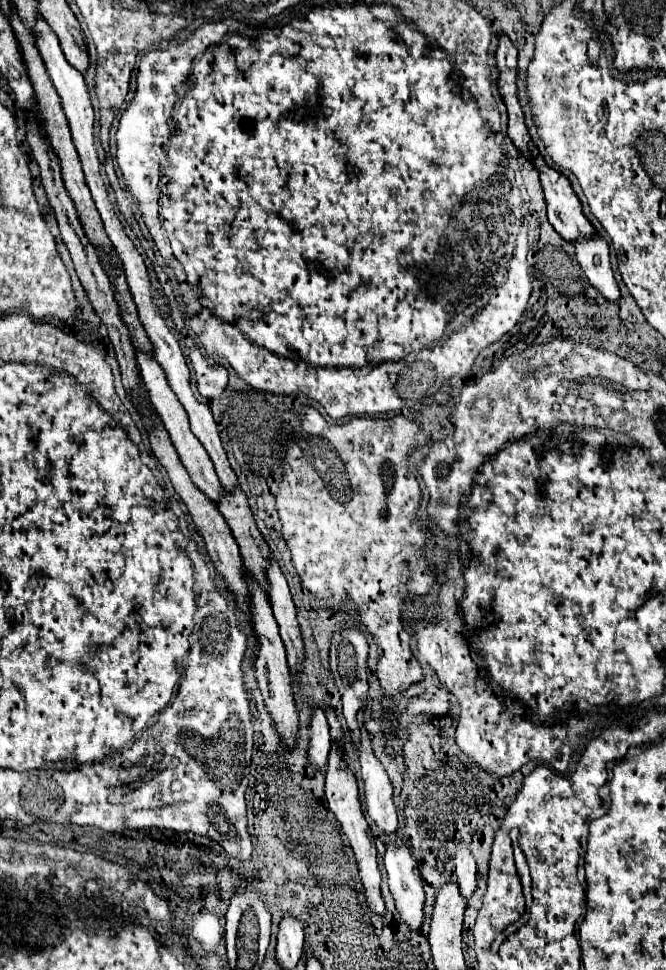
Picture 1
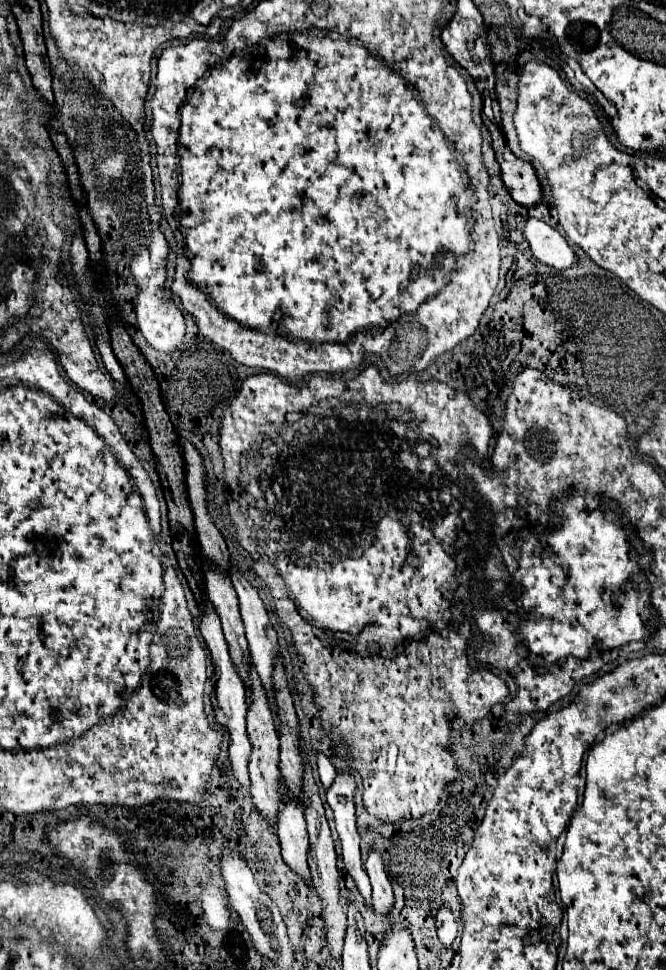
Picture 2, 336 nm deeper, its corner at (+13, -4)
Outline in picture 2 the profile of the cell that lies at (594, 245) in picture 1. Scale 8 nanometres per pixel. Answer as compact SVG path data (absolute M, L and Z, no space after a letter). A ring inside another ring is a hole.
M528 218L522 234L528 240L532 256L538 262L552 266L552 268L558 268L558 270L570 268L576 262L574 250L570 248L568 240L564 236L560 236L546 222L536 220L536 218Z

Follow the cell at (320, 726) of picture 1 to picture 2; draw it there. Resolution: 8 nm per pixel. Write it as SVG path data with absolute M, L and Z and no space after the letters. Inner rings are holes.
M318 754L318 776L320 776L326 790L332 786L334 778L336 778L336 768L332 766L330 758L324 756L324 754Z

